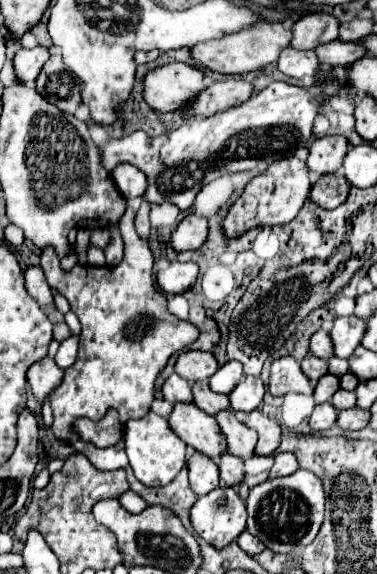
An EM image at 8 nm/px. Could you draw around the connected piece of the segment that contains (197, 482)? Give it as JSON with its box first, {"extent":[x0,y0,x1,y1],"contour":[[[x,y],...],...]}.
{"extent":[187,452,219,496],"contour":[[[195,452],[189,458],[187,468],[189,468],[189,484],[191,484],[195,494],[203,496],[219,484],[219,468],[209,456],[203,456],[201,452]]]}

